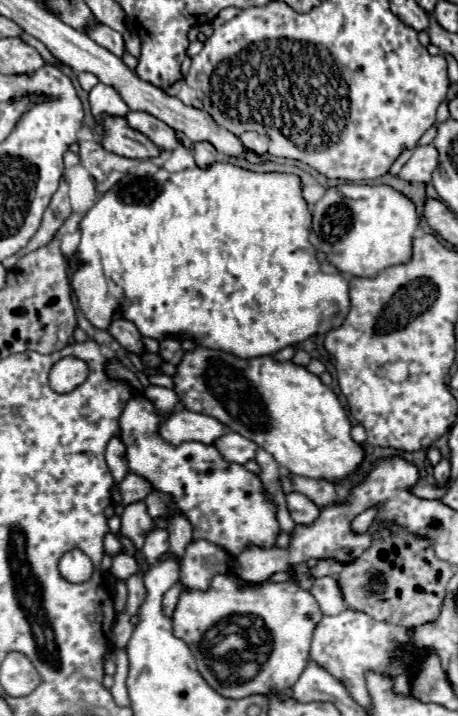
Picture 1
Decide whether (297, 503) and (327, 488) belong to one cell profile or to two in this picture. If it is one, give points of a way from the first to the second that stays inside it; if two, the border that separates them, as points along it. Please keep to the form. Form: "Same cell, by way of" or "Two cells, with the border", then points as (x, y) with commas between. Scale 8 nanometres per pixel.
Two cells, with the border (293, 491), (297, 491), (298, 493), (302, 493), (302, 495), (306, 495), (308, 499), (311, 499), (319, 508), (321, 508)

